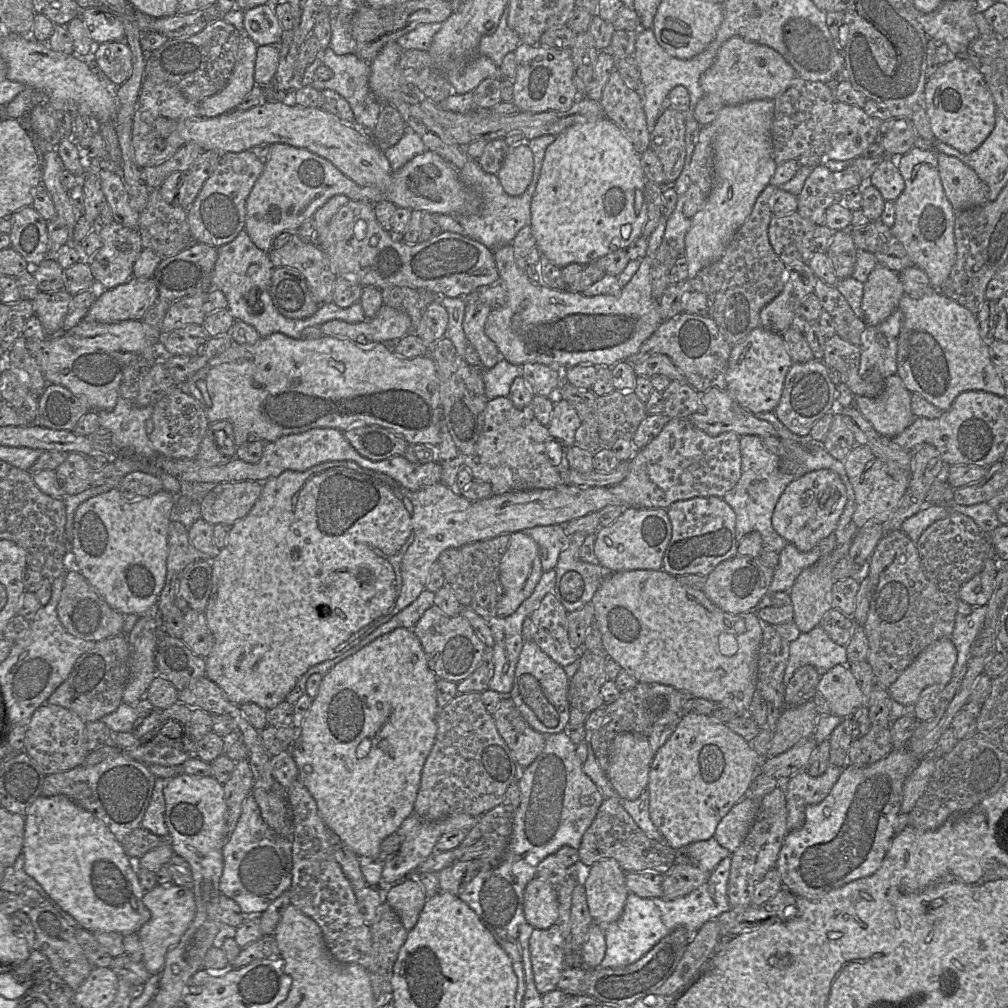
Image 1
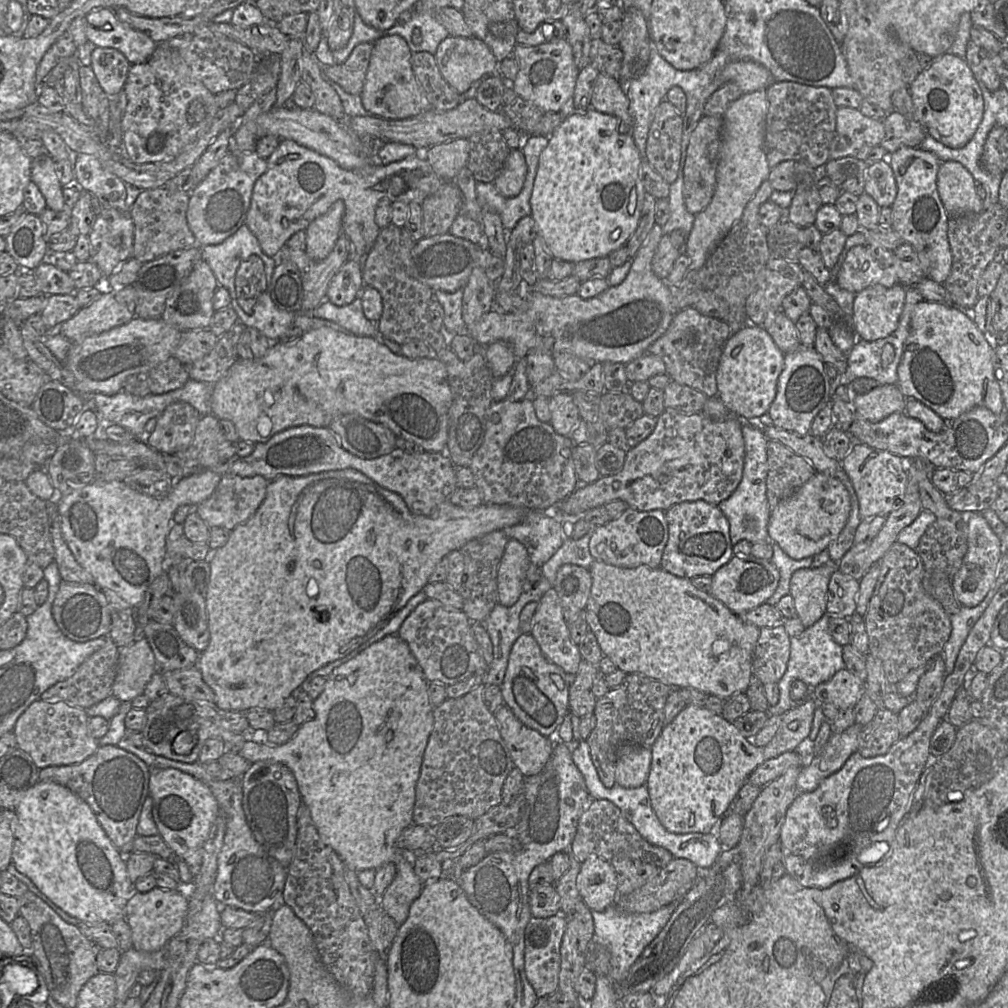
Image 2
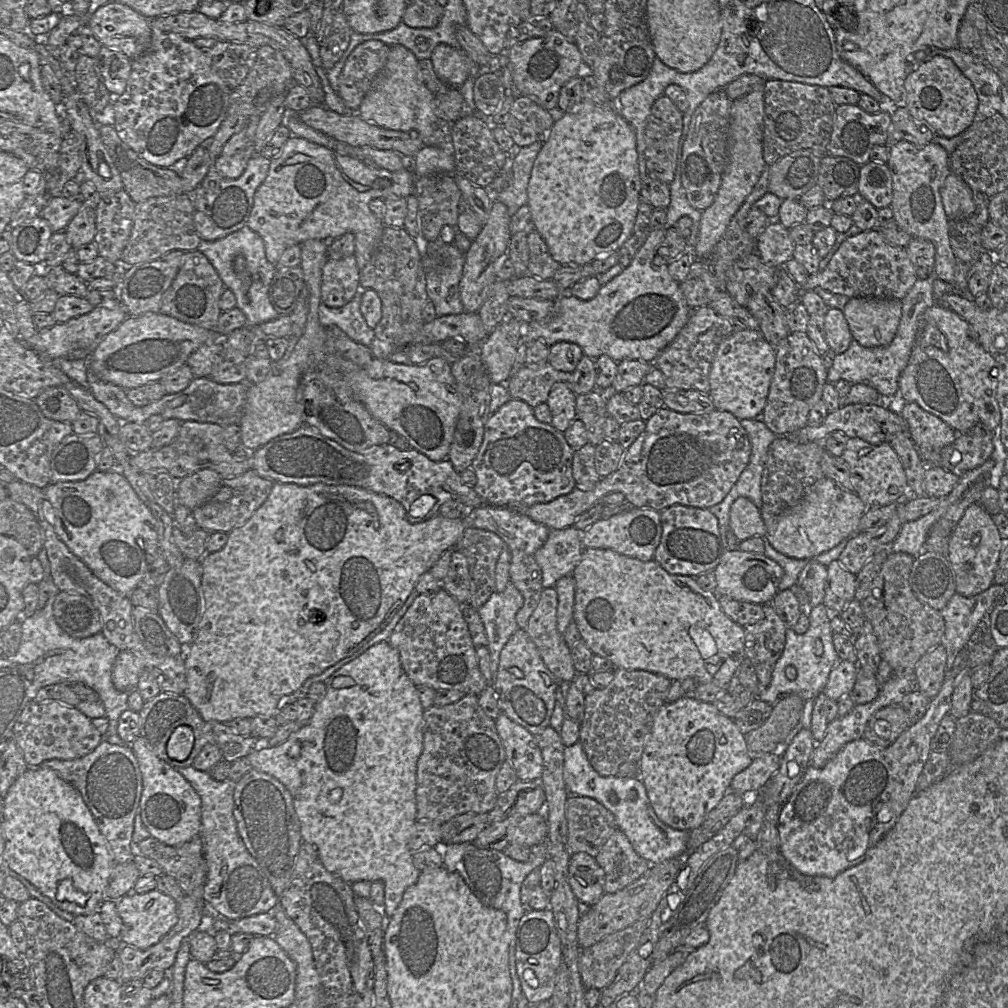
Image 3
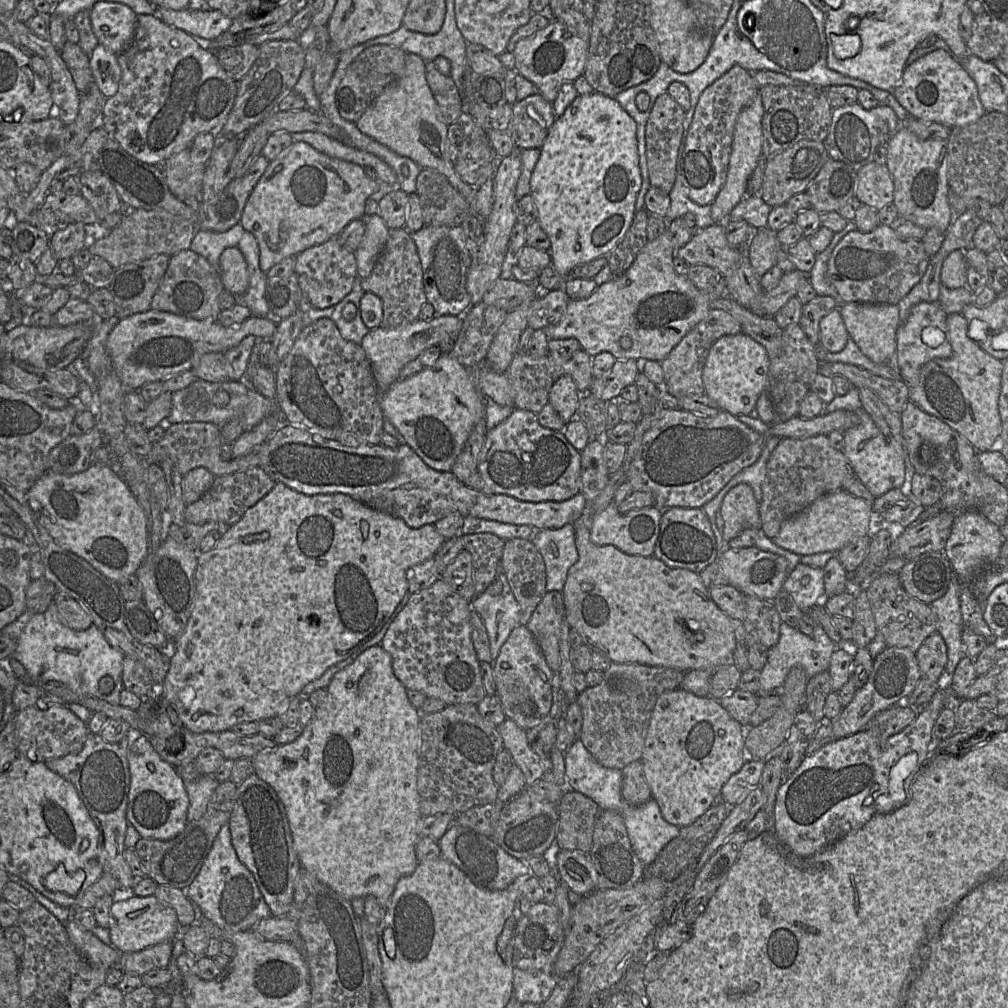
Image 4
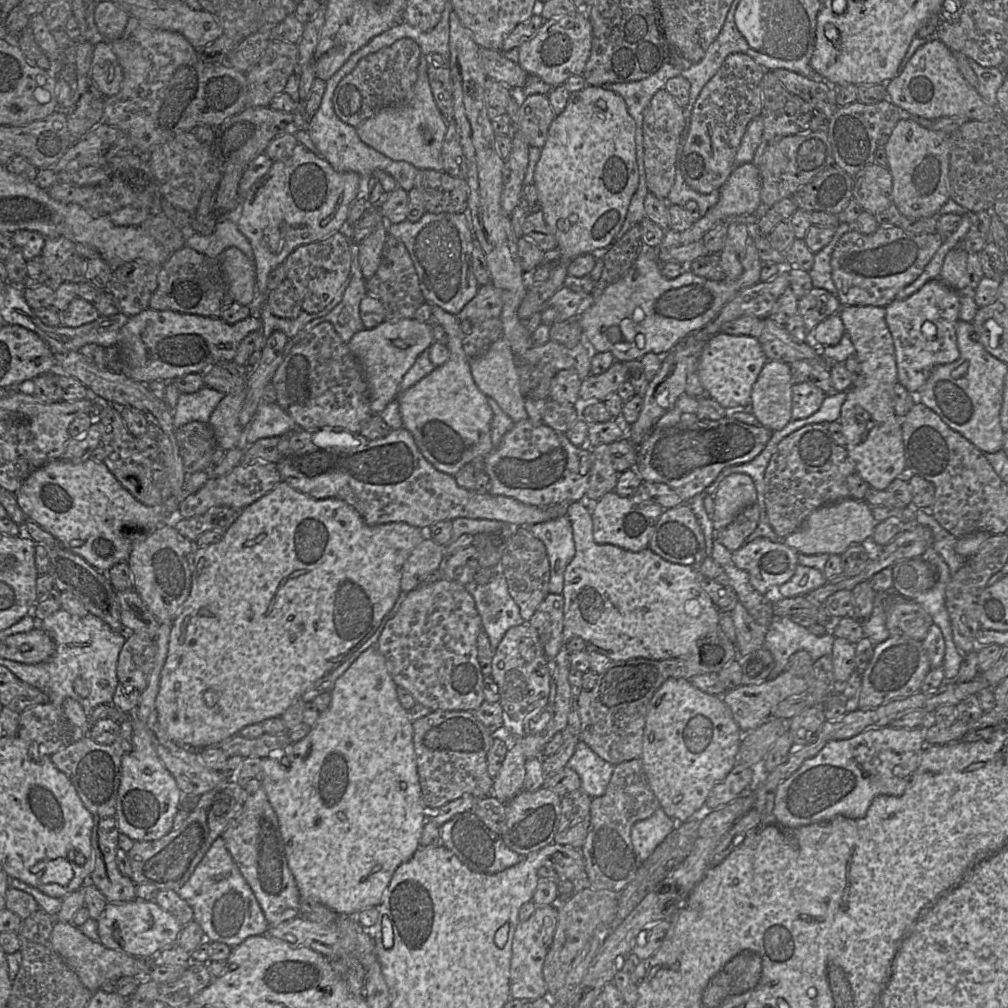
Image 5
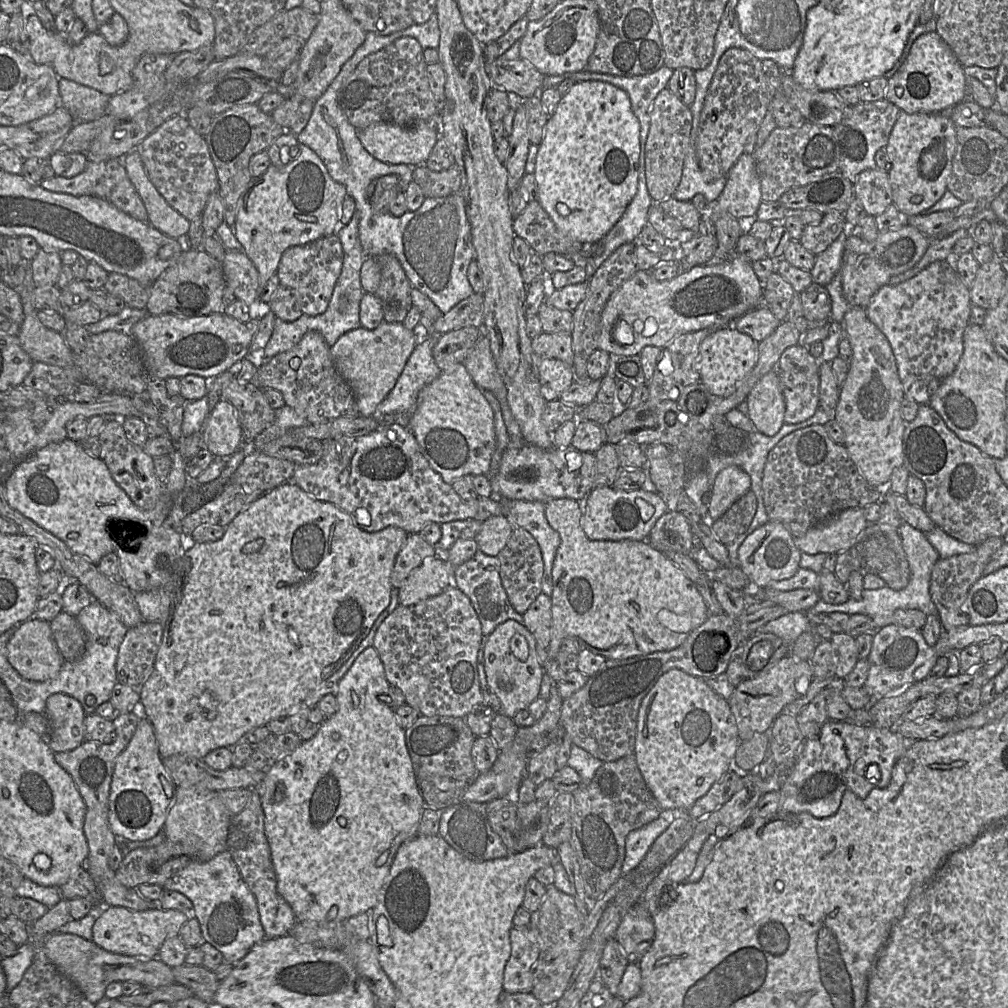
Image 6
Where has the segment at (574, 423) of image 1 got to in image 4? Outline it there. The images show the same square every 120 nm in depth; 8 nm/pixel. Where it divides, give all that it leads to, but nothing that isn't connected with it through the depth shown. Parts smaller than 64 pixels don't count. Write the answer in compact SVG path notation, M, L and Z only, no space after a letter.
M570 375L561 376L549 391L548 403L557 411L565 424L576 418L582 393Z

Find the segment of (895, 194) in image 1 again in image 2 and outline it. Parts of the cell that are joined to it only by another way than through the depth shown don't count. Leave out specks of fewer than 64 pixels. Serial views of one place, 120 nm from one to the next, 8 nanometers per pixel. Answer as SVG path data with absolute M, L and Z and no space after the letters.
M881 159L869 163L864 174L864 192L870 195L879 207L892 206L897 195L897 184L888 161Z

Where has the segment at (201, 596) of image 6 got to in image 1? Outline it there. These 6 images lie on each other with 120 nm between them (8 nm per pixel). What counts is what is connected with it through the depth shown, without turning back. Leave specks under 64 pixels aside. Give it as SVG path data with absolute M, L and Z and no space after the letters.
M353 461L324 462L304 472L286 470L278 477L263 482L261 495L253 508L245 517L231 526L226 545L217 551L211 560L212 589L205 609L205 617L214 636L214 646L205 658L205 676L216 683L228 699L236 705L253 702L265 710L272 709L286 699L298 680L311 667L342 654L353 655L357 650L357 643L414 602L425 589L430 569L438 561L438 557L443 551L449 548L460 549L464 545L492 539L503 534L525 532L537 526L564 526L590 513L597 513L610 505L625 507L623 501L606 487L565 485L551 489L509 492L492 495L479 501L471 501L454 488L449 488L442 483L411 491L390 476L363 468Z

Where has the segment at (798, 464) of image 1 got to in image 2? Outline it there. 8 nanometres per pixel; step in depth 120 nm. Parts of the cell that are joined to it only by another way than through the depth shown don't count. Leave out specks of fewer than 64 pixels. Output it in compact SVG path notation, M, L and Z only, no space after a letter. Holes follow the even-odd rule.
M768 413L760 416L757 423L743 421L741 425L745 444L742 478L735 491L727 499L717 504L728 519L732 545L741 540L747 540L751 544L774 543L768 534L771 508L766 495L766 478L768 474L767 443L769 439L759 427L771 425L773 425L773 421ZM840 469L837 471L837 476L835 477L845 485L850 494L851 501L851 511L844 528L838 537L827 547L831 561L838 563L844 554L854 545L854 535L858 525L861 522L861 518L856 492L854 491L848 475L843 469Z

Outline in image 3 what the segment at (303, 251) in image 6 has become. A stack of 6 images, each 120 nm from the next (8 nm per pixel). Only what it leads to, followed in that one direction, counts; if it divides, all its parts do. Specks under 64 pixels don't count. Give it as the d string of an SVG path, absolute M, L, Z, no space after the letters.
M354 255L327 259L322 270L322 303L331 308L340 308L354 298L359 287L360 270Z

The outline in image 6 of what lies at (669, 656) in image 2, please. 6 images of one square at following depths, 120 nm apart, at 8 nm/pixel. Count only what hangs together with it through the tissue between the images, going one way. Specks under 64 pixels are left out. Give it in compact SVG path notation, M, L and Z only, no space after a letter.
M558 498L545 503L547 521L560 536L552 567L552 625L548 659L556 658L564 638L576 639L581 649L601 655L606 660L624 660L680 646L691 631L710 615L696 585L648 541L588 539L582 527L583 507L584 499Z

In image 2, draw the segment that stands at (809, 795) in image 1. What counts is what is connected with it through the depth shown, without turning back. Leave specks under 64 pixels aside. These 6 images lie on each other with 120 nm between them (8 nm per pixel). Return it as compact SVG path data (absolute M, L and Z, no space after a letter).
M854 723L843 732L832 733L820 753L807 755L797 778L798 793L813 792L824 779L842 768L857 750L860 730L861 726Z

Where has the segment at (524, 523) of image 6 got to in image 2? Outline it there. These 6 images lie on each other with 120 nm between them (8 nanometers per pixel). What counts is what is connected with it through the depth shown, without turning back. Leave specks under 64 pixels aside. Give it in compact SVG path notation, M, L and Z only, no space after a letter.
M593 531L580 539L567 537L558 551L541 566L541 572L551 585L554 586L557 572L564 564L574 564L589 569L594 558L589 551L589 542Z

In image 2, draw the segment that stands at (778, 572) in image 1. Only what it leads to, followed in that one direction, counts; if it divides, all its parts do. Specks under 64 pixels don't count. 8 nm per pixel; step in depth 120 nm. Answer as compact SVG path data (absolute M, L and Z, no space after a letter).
M776 543L771 544L773 556L771 562L779 571L779 581L774 593L767 599L766 603L775 606L779 599L789 594L790 579L792 574L799 569L811 567L812 557L794 560L790 558Z

